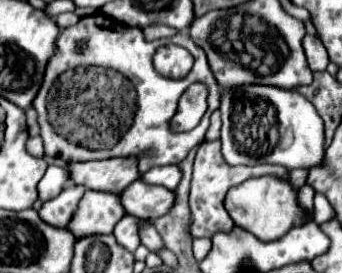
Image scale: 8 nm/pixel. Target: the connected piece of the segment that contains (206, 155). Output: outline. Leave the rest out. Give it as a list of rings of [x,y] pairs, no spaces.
[[[203,142],[197,148],[197,158],[193,166],[193,182],[191,182],[191,214],[193,214],[193,224],[191,224],[191,234],[193,236],[213,236],[215,232],[229,232],[233,228],[233,220],[229,218],[225,206],[223,206],[223,196],[231,186],[237,186],[249,178],[263,176],[263,174],[275,174],[275,176],[289,176],[289,172],[283,166],[273,166],[273,164],[257,164],[257,166],[229,166],[221,154],[221,142]]]

